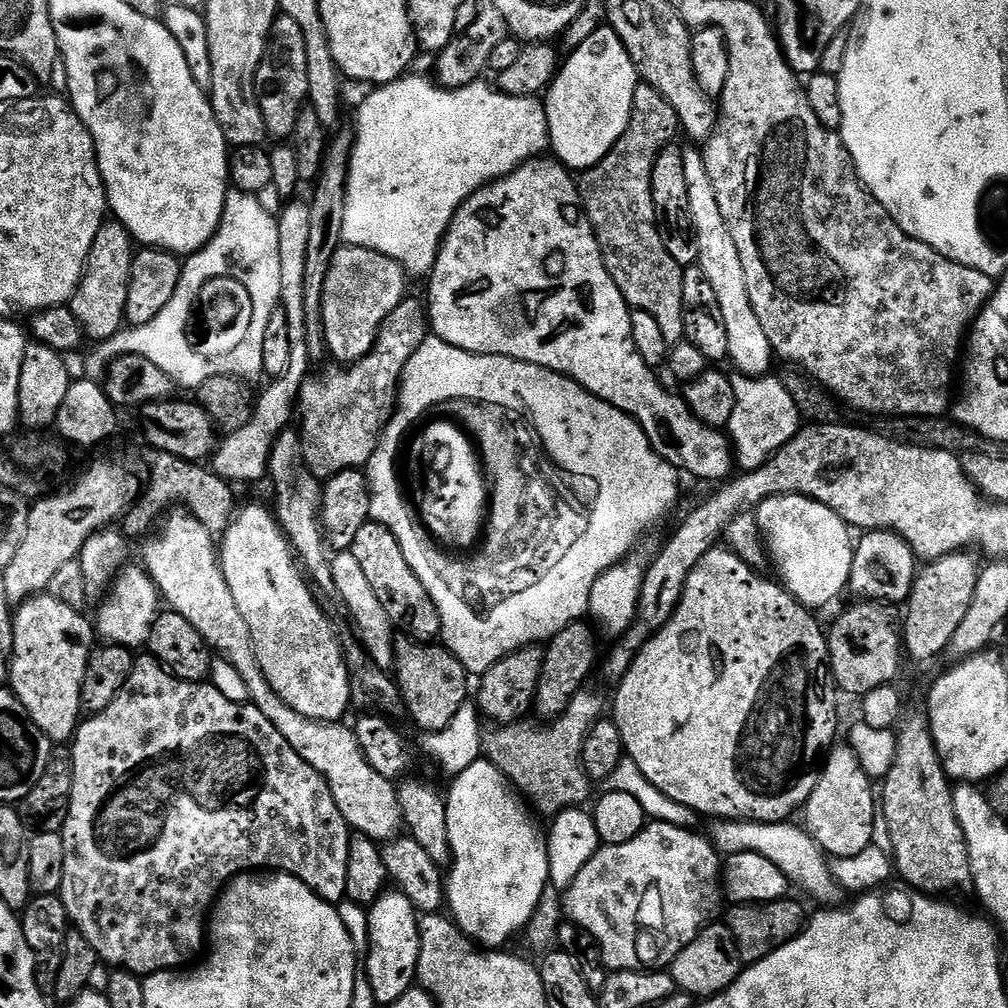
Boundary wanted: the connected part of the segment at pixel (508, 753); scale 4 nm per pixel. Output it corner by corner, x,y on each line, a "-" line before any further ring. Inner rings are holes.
588,691
574,694
567,710
551,722
505,724
493,727
493,732
485,731
482,736
483,759
496,766
517,793
537,813
540,811
547,818
553,818
567,808
587,805
590,781
580,767
582,746
588,731
606,716
603,698

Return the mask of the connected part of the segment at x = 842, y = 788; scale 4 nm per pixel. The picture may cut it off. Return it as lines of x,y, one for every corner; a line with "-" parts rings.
840,742
827,753
822,764
820,781
814,786
814,794
810,794
808,803
802,809
803,823
806,830
816,840
816,845
829,857
837,860
854,858
854,854
862,854
862,850
873,847
874,818
878,811
878,796
872,793
874,780
866,774
862,763
855,756
855,752
847,743

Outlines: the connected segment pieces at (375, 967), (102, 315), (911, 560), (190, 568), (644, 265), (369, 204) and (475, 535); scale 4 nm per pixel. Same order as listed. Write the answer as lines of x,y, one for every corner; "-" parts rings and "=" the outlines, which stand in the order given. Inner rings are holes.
385,890
367,909
369,942
366,975
380,1006
391,1006
417,983
416,967
420,949
420,916
399,890
=
115,218
105,219
94,237
94,246
84,268
84,277
72,295
70,307
81,324
83,335
92,342
109,340
125,327
126,294
130,294
130,270
134,255
132,235
=
868,530
861,536
864,537
861,540
859,537
854,544
848,588
868,602
907,601
918,573
918,557
912,553
912,547
891,530
=
172,510
163,517
159,525
161,536
156,536
144,548
143,567
149,576
156,583
163,601
171,611
182,614
198,634
202,634
204,643
208,645
213,653
219,654
228,663
242,674
242,682
246,682
248,700
256,705
266,718
286,738
286,742
294,749
299,756
307,762
330,786
330,794
334,796
334,802
342,814
342,818
348,824
349,829
355,830
359,835
368,836
377,842
391,842
401,835
404,828
404,819
400,803
396,797
397,785
386,779
362,754
360,744
356,741
356,733
347,723
333,722
324,724
320,720
311,720
302,714
298,714
268,684
264,671
260,669
260,663
256,657
256,651
250,638
250,626
246,626
246,618
242,618
242,610
238,610
238,602
234,602
234,594
230,594
230,586
226,586
224,572
220,568
220,557
218,555
218,544
212,538
210,532
202,526
198,518
192,516
187,510
=
637,83
630,122
622,138
618,138
602,162
588,169
578,180
580,203
594,230
610,278
614,278
629,308
658,318
658,326
669,346
684,340
684,268
670,258
664,245
652,197
652,175
658,154
675,141
672,139
680,131
674,106
670,106
670,102
666,102
666,98
649,84
=
405,74
400,79
373,87
372,92
360,104
356,112
356,128
352,141
352,161
348,167
348,185
346,186
346,215
342,221
342,238
344,244
353,244
374,250
378,254
386,254
386,258
394,258
404,267
409,277
427,277
431,273
434,262
440,253
440,244
448,232
454,214
478,190
482,190
495,180
508,176
515,168
522,167
528,160
543,157
549,151
548,119
544,109
544,100
535,96
508,96
491,83
477,82
461,88
442,88
427,76
=
440,418
420,440
420,460
424,463
424,493
420,496
418,516
423,527
445,549
475,549
486,524
486,480
473,441
463,427

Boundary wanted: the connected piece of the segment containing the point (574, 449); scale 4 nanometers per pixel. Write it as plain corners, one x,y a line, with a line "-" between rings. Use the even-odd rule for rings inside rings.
434,334
427,336
422,346
414,350
400,374
396,410
388,419
374,454
368,459
366,475
372,495
371,523
386,526
386,530
398,538
398,546
402,546
410,570
418,574
418,582
426,586
426,594
434,598
440,615
439,639
443,647
453,652
470,674
482,674
504,656
520,648
543,645
556,636
558,630
583,621
588,615
594,582
624,557
633,555
635,548
632,547
675,506
681,479
677,469
652,449
646,434
632,417
593,396
569,376
514,358
467,352
450,346
-
450,400
471,400
474,404
488,404
512,414
524,407
531,427
553,464
565,473
573,472
596,483
596,501
588,512
590,527
584,540
580,540
532,592
508,600
508,604
496,608
488,620
476,620
476,616
468,612
466,602
462,602
460,593
434,574
424,546
420,545
421,525
413,509
412,512
408,509
400,489
400,443
404,435
411,430
412,424
423,418
424,412

